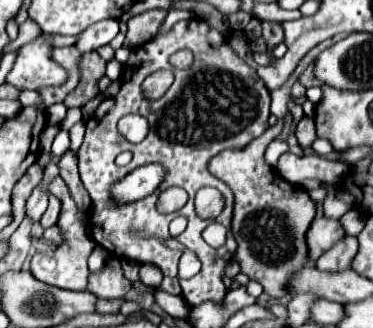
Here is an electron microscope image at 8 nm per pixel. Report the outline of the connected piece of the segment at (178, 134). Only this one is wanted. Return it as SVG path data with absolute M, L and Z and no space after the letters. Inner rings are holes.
M204 18L180 20L174 24L174 28L166 36L160 36L158 40L152 40L152 42L146 42L134 48L122 72L120 92L114 98L104 98L100 102L94 116L86 122L86 136L78 150L80 178L92 198L88 224L90 224L90 234L96 240L96 244L100 244L112 256L130 258L140 264L150 262L150 264L156 264L164 276L178 276L178 260L182 256L182 250L168 248L164 240L170 238L168 224L176 216L186 216L188 228L180 236L176 236L176 240L198 256L198 260L202 262L202 270L188 280L180 280L182 296L192 308L200 306L202 302L222 304L226 296L226 286L222 280L226 274L226 266L236 252L236 242L230 232L222 248L212 248L204 242L202 230L212 220L202 220L194 212L194 196L204 186L210 186L222 192L224 210L220 212L216 222L220 222L228 230L230 230L230 220L232 220L234 196L224 184L196 184L196 180L210 178L206 164L210 162L212 156L228 148L244 148L246 144L250 144L250 140L262 136L268 130L268 116L270 116L270 92L266 84L260 80L254 68L250 68L248 64L244 64L244 60L240 60L240 56L236 56L236 50L232 48L230 38L224 36L220 30L212 28ZM184 48L194 54L194 62L190 68L180 70L170 64L170 56ZM158 70L172 70L176 78L174 78L174 84L168 88L168 92L160 100L150 102L142 98L140 84L144 82L146 76ZM126 114L140 114L148 118L150 132L140 144L128 142L116 128L118 120ZM124 150L130 150L134 158L128 166L116 166L114 160ZM150 162L160 162L168 168L168 178L162 184L162 190L170 186L180 186L188 192L188 202L182 210L174 214L160 214L156 210L158 192L138 202L128 202L126 206L114 206L110 186L116 180L122 180L134 168L142 164L150 164ZM126 230L136 230L140 238L128 240Z

